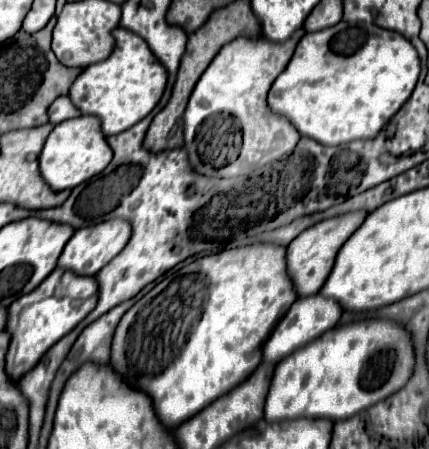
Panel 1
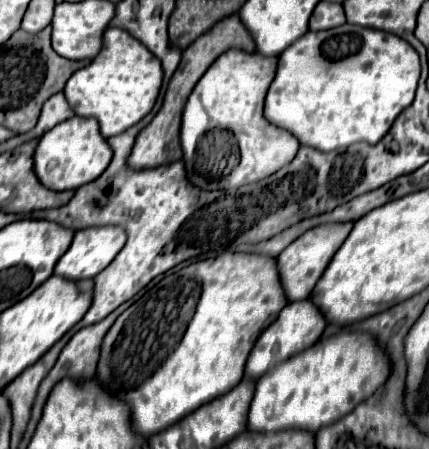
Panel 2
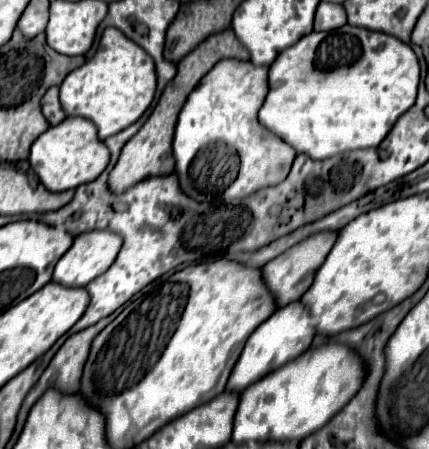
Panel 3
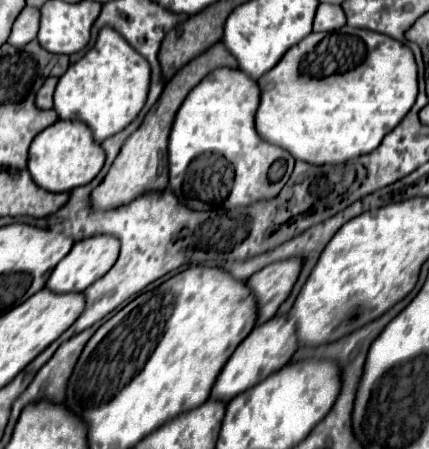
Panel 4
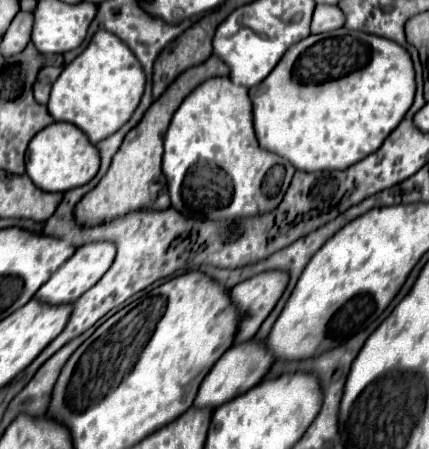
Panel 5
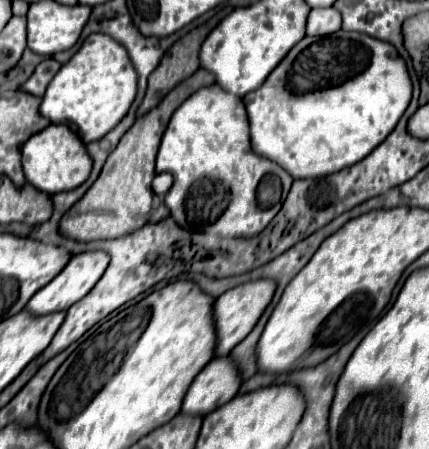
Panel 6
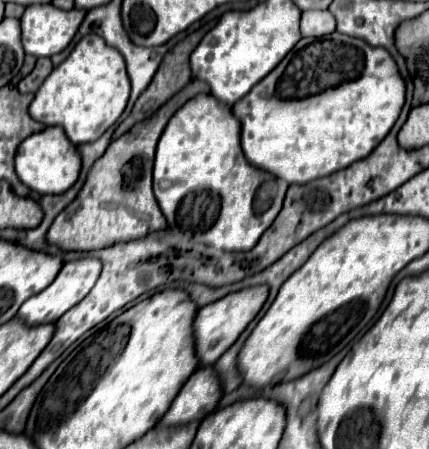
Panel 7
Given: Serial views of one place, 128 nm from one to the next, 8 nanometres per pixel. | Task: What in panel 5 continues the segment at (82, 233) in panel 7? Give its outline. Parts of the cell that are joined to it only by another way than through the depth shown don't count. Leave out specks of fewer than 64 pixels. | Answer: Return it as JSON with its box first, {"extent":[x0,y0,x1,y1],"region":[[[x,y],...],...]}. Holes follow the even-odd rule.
{"extent":[76,56,228,226],"region":[[[210,56],[206,62],[188,68],[184,74],[180,74],[170,86],[168,90],[148,108],[148,112],[144,114],[144,118],[140,120],[140,124],[136,128],[132,128],[120,150],[116,152],[106,176],[98,182],[98,186],[94,190],[90,190],[80,204],[76,206],[76,222],[82,226],[98,226],[104,224],[116,216],[122,216],[130,210],[140,210],[140,208],[156,208],[156,210],[164,210],[170,206],[170,198],[168,198],[168,190],[162,188],[158,194],[152,194],[150,186],[156,182],[164,182],[164,174],[162,174],[162,140],[166,134],[166,128],[172,120],[172,114],[176,112],[176,108],[182,104],[182,100],[200,84],[204,82],[208,76],[228,76],[228,66],[218,58],[218,56]]]}

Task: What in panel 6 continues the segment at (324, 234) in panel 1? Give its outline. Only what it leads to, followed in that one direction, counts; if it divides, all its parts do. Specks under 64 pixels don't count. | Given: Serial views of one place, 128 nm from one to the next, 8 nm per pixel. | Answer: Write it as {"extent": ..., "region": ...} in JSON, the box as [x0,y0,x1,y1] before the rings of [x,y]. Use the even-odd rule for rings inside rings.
{"extent":[214,280,276,356],"region":[[[252,280],[244,282],[232,290],[226,290],[222,296],[216,298],[214,304],[214,322],[218,330],[218,342],[216,342],[216,356],[228,356],[236,344],[240,344],[256,326],[260,316],[264,314],[266,306],[270,304],[272,296],[276,292],[274,280]]]}

